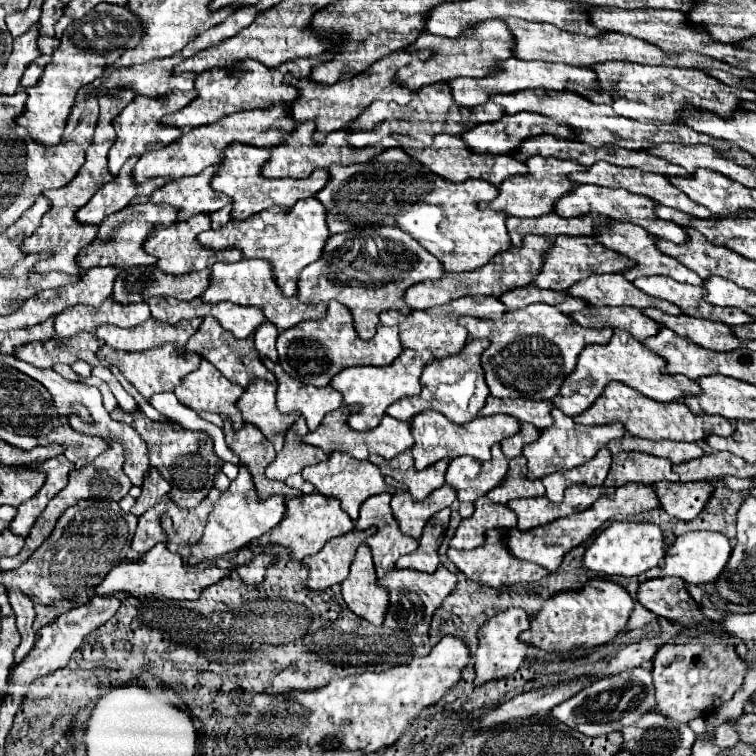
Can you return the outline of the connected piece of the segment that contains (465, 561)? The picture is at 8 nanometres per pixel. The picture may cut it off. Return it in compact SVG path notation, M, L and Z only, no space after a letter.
M491 530L489 534L485 534L485 542L473 550L455 550L455 548L449 548L447 550L447 558L473 582L477 584L483 584L483 586L493 586L493 588L499 588L499 586L513 586L513 584L519 584L519 582L535 582L535 580L541 580L543 576L549 574L549 570L537 566L537 564L531 564L531 562L523 562L523 560L517 560L513 558L505 544L503 544L503 538L501 538L501 532L503 530Z

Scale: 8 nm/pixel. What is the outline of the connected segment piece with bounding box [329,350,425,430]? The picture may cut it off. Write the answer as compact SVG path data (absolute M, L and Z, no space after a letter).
M403 350L393 364L385 366L385 368L371 368L371 366L361 366L361 368L345 368L341 370L331 382L329 386L333 390L337 390L343 396L345 404L359 404L357 412L351 412L347 424L353 430L371 430L375 428L381 418L385 416L387 406L391 406L393 402L405 398L405 396L415 396L421 392L421 384L419 384L419 376L421 370L425 366L425 360L419 352L415 350Z

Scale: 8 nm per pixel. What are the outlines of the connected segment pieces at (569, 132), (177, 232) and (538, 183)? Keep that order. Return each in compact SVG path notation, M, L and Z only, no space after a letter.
M519 112L513 116L503 116L497 122L483 122L467 132L463 132L459 138L469 146L469 150L473 150L475 154L509 154L515 148L519 148L519 142L527 136L537 136L537 134L551 134L562 136L562 138L574 139L574 128L566 122L553 122L547 120L543 116L531 114L531 112Z
M201 214L201 216L193 216L185 222L179 224L171 224L171 226L157 226L149 232L143 250L151 256L157 258L157 268L161 268L161 272L165 274L189 274L189 272L199 272L205 268L211 268L215 262L239 262L243 256L239 250L223 250L223 252L211 252L205 250L199 242L197 242L197 234L203 230L211 228L211 220L209 216Z
M531 156L525 160L529 172L521 176L511 176L505 182L497 186L499 194L491 202L481 202L481 210L497 210L505 212L509 216L519 216L519 218L537 218L545 216L553 210L553 204L559 196L571 192L571 182L567 180L567 174L571 172L583 172L587 170L585 166L573 162L573 160L557 160L557 158L543 158L543 156Z

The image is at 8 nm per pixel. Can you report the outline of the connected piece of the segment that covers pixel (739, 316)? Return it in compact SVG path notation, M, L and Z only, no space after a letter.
M721 308L721 312L711 312L711 320L719 320L723 324L745 324L745 322L751 322L755 318L747 316L745 312L741 310L733 310L733 308Z

